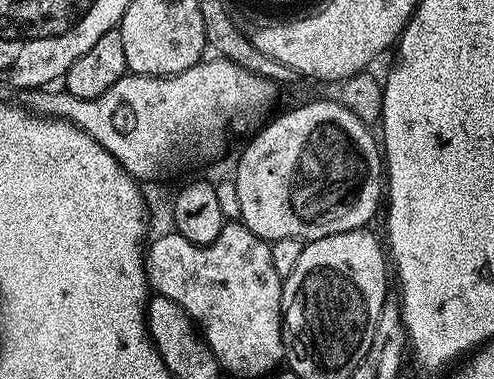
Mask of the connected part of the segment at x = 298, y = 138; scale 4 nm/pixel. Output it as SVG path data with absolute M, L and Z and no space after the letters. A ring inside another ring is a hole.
M338 99L315 100L312 104L303 104L300 108L291 108L288 112L283 112L279 117L268 119L271 128L264 128L260 132L254 133L247 144L247 149L239 156L239 165L235 168L233 179L237 190L237 202L241 202L239 215L242 223L247 225L247 229L253 234L257 234L268 242L277 238L297 238L304 242L316 240L317 238L329 238L329 234L345 234L345 230L357 230L366 228L372 222L375 211L380 211L381 197L385 192L385 160L381 155L381 144L371 133L372 129L358 120L357 117L346 108Z

